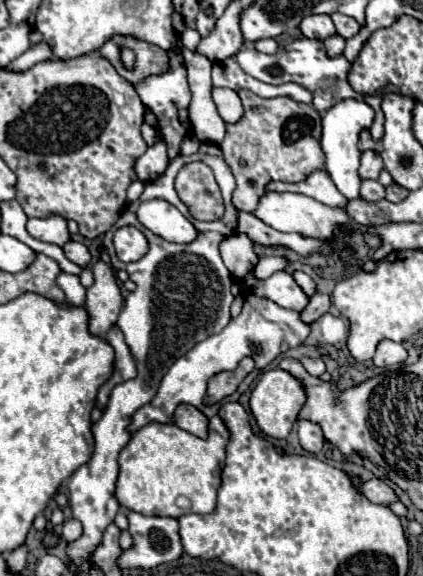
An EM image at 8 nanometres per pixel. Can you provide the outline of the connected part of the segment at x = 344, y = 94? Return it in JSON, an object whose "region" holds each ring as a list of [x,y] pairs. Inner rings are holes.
{"region":[[[300,38],[300,40],[294,40],[292,42],[292,48],[294,50],[278,50],[276,54],[268,56],[268,54],[262,54],[254,48],[242,48],[240,54],[236,54],[236,60],[238,64],[242,66],[242,70],[250,76],[254,76],[256,80],[262,80],[266,84],[284,84],[284,82],[296,82],[300,86],[304,86],[310,94],[312,94],[312,106],[322,112],[322,110],[328,110],[332,108],[334,104],[342,102],[344,98],[356,98],[356,100],[364,100],[368,102],[374,110],[376,110],[376,118],[374,118],[374,124],[370,126],[370,132],[372,132],[372,138],[374,140],[380,140],[382,134],[384,134],[384,114],[382,114],[382,108],[380,108],[380,98],[378,94],[376,96],[360,96],[356,94],[346,76],[348,76],[348,70],[350,70],[350,62],[344,58],[344,56],[336,56],[336,58],[328,58],[326,56],[326,50],[324,50],[324,44],[320,40],[310,40],[310,38]]]}

